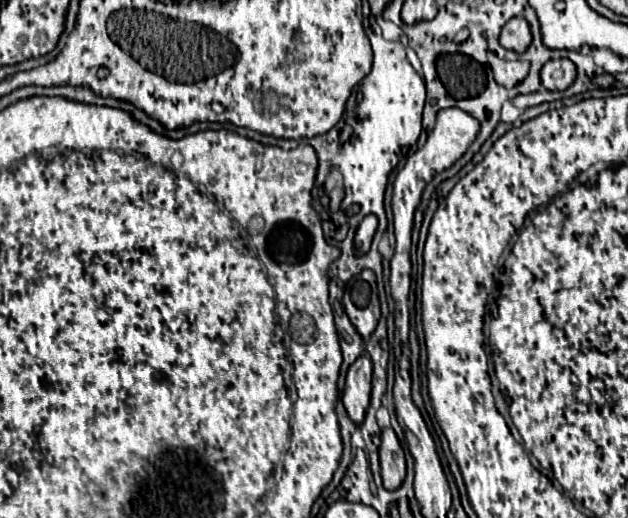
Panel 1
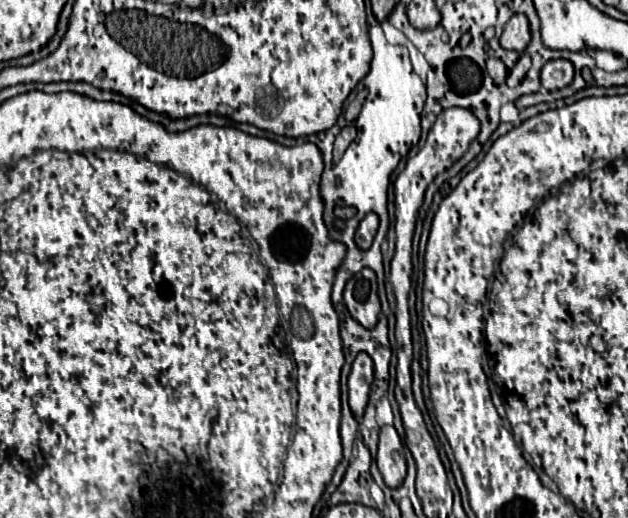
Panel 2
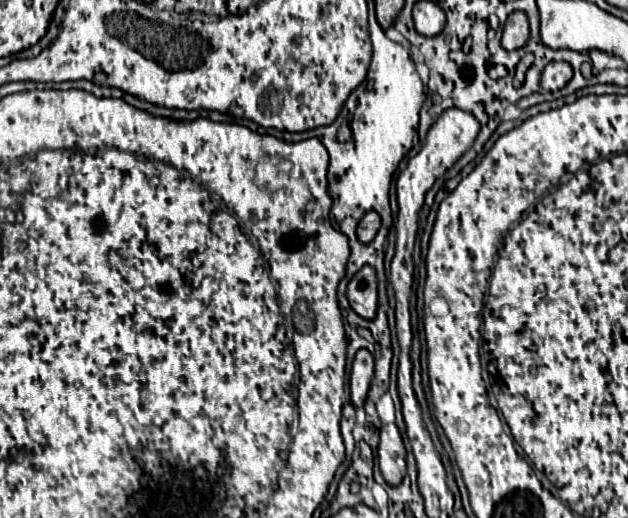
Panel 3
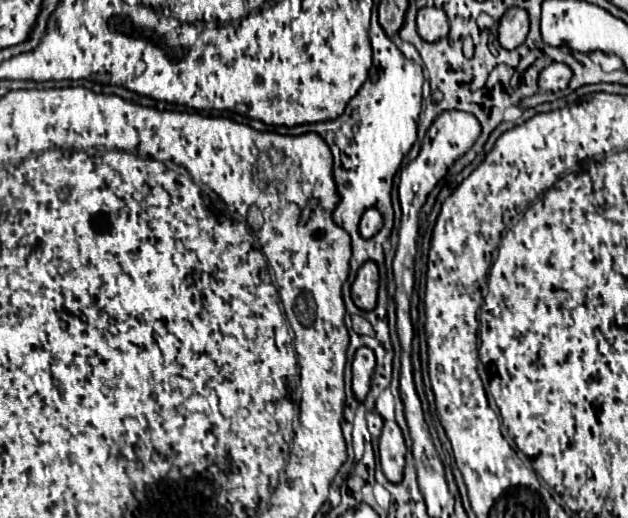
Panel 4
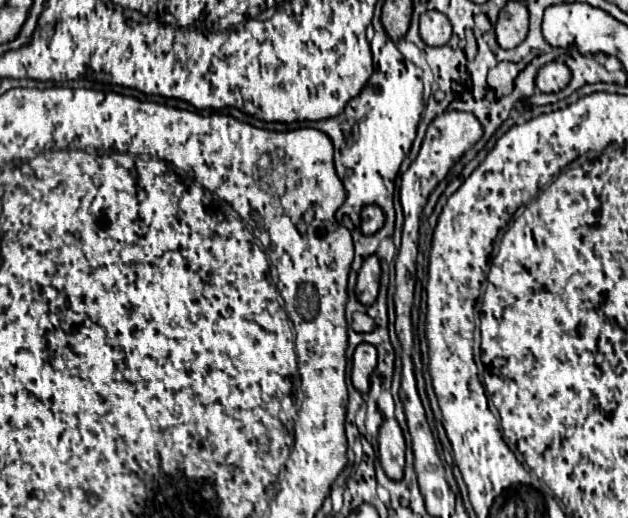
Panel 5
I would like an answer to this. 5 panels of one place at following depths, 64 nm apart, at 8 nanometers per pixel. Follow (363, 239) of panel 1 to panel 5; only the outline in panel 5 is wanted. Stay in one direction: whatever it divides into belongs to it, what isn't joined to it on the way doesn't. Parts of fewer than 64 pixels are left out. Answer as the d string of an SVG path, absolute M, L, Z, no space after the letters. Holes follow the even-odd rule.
M368 204L362 210L362 232L364 234L374 234L384 226L384 212L378 204Z

